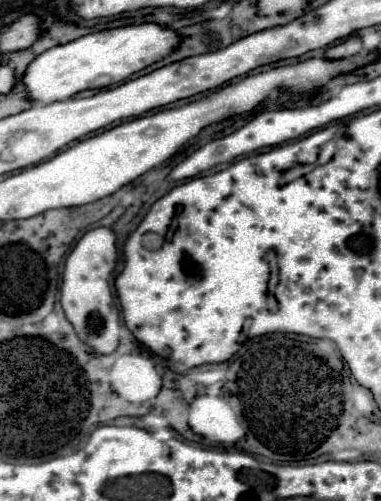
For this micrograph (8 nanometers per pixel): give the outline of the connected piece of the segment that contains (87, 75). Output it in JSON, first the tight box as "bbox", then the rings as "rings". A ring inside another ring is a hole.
{"bbox":[23,23,181,105],"rings":[[[155,23],[127,25],[99,33],[89,33],[71,43],[57,45],[37,55],[25,69],[23,85],[27,97],[35,103],[47,105],[55,101],[65,101],[79,91],[103,89],[129,79],[133,73],[167,57],[179,45],[179,41],[181,37],[175,31]]]}

